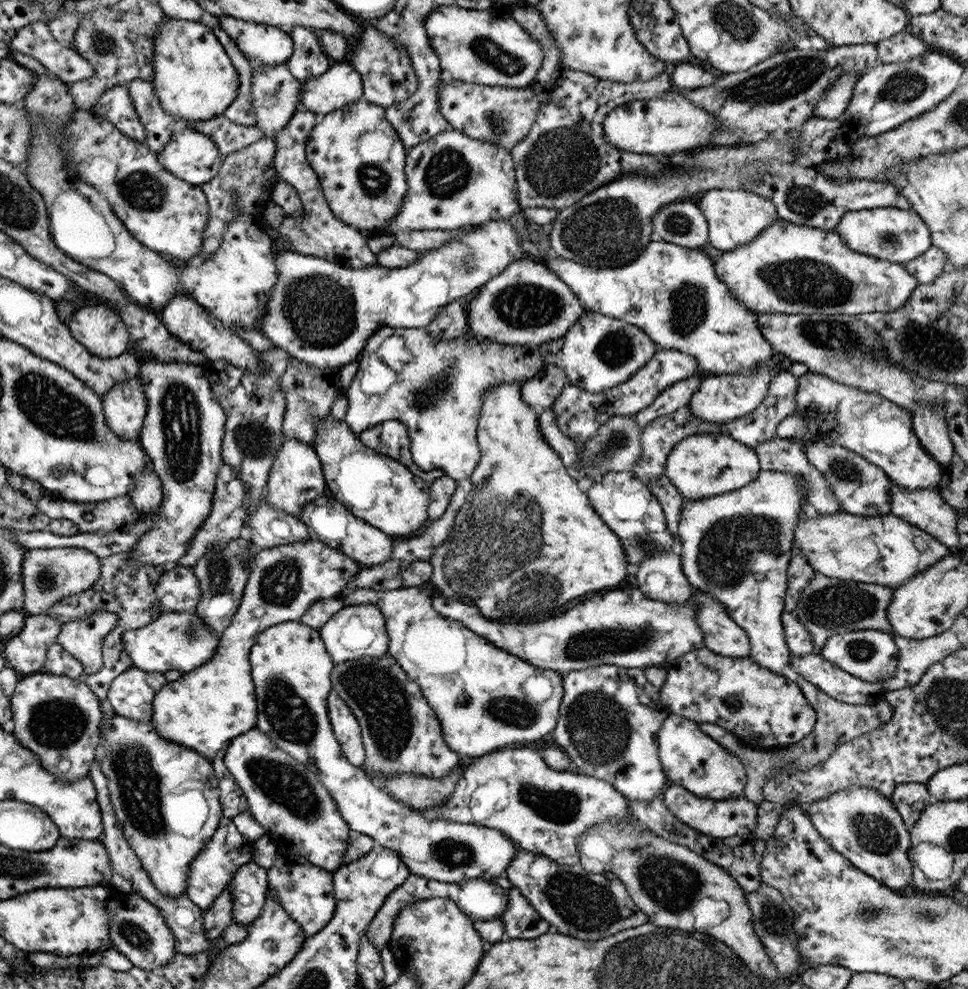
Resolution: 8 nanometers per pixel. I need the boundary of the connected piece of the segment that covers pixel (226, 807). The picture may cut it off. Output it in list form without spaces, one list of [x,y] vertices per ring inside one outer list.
[[[229,741],[213,756],[211,767],[213,768],[213,775],[217,778],[221,814],[223,817],[231,819],[233,816],[237,816],[239,812],[248,810],[248,806],[241,790],[235,784],[233,776],[223,763],[223,756],[228,744]]]

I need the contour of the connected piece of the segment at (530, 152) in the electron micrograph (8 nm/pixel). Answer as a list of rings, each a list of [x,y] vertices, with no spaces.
[[[669,63],[659,75],[647,81],[621,83],[559,64],[547,82],[535,85],[539,100],[535,122],[527,135],[509,150],[515,169],[515,200],[519,201],[519,207],[552,208],[558,212],[625,173],[635,171],[655,175],[661,171],[663,175],[667,167],[660,166],[659,156],[617,150],[605,142],[603,119],[610,110],[625,102],[623,94],[655,90],[655,99],[665,96],[672,89],[670,74],[674,68],[675,64]]]

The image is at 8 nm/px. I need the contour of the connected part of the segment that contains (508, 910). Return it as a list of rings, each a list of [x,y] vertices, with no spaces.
[[[517,887],[506,888],[506,894],[507,905],[500,917],[504,928],[504,940],[531,939],[550,930],[548,922],[529,906]]]

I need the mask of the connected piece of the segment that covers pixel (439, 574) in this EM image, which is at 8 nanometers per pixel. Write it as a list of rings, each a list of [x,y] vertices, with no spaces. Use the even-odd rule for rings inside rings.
[[[517,379],[516,382],[502,382],[502,384],[497,384],[493,388],[488,388],[482,395],[482,407],[479,409],[475,432],[475,441],[477,441],[479,446],[480,457],[469,476],[471,488],[469,492],[466,492],[466,496],[464,497],[465,502],[458,508],[453,524],[447,535],[445,535],[445,540],[441,545],[433,549],[433,553],[428,558],[432,568],[428,585],[435,589],[436,594],[441,594],[451,600],[467,604],[467,606],[475,606],[487,620],[501,623],[527,624],[527,622],[535,622],[535,620],[553,617],[553,612],[543,612],[543,608],[545,610],[547,608],[549,610],[551,608],[559,608],[559,606],[567,604],[567,600],[585,596],[589,592],[603,592],[605,590],[620,588],[623,586],[627,576],[625,572],[627,562],[617,536],[597,516],[597,513],[589,505],[586,494],[577,488],[576,478],[566,470],[559,455],[547,445],[547,441],[540,434],[538,411],[534,407],[528,406],[522,400],[522,385],[524,382],[525,380],[523,379]],[[545,568],[557,568],[557,570],[551,570],[555,574],[555,580],[543,580]]]

